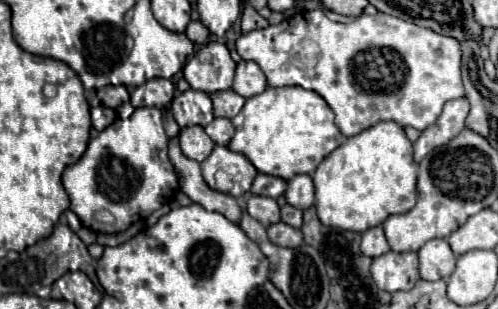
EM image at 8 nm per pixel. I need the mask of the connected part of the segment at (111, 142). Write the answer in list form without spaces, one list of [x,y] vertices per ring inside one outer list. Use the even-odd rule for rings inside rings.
[[[137,108],[131,118],[117,118],[111,126],[99,132],[99,136],[89,142],[89,148],[81,156],[81,160],[63,172],[63,186],[69,194],[71,210],[79,216],[83,226],[95,232],[123,232],[133,222],[145,220],[149,214],[169,202],[179,190],[179,182],[175,168],[167,156],[167,144],[169,138],[165,134],[163,112],[159,108]]]

